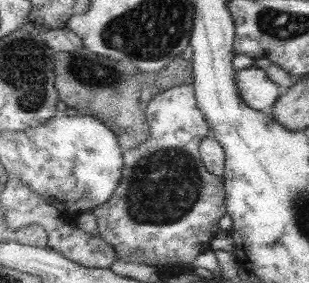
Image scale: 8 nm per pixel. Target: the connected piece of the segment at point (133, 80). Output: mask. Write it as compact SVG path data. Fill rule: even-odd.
M82 47L72 52L55 55L54 87L60 101L74 107L78 113L99 118L120 140L122 150L135 148L149 139L149 125L145 109L150 100L166 89L179 85L193 85L191 61L180 56L154 73L144 73L128 62L100 57ZM98 61L102 61L98 65ZM102 77L102 85L98 83Z

